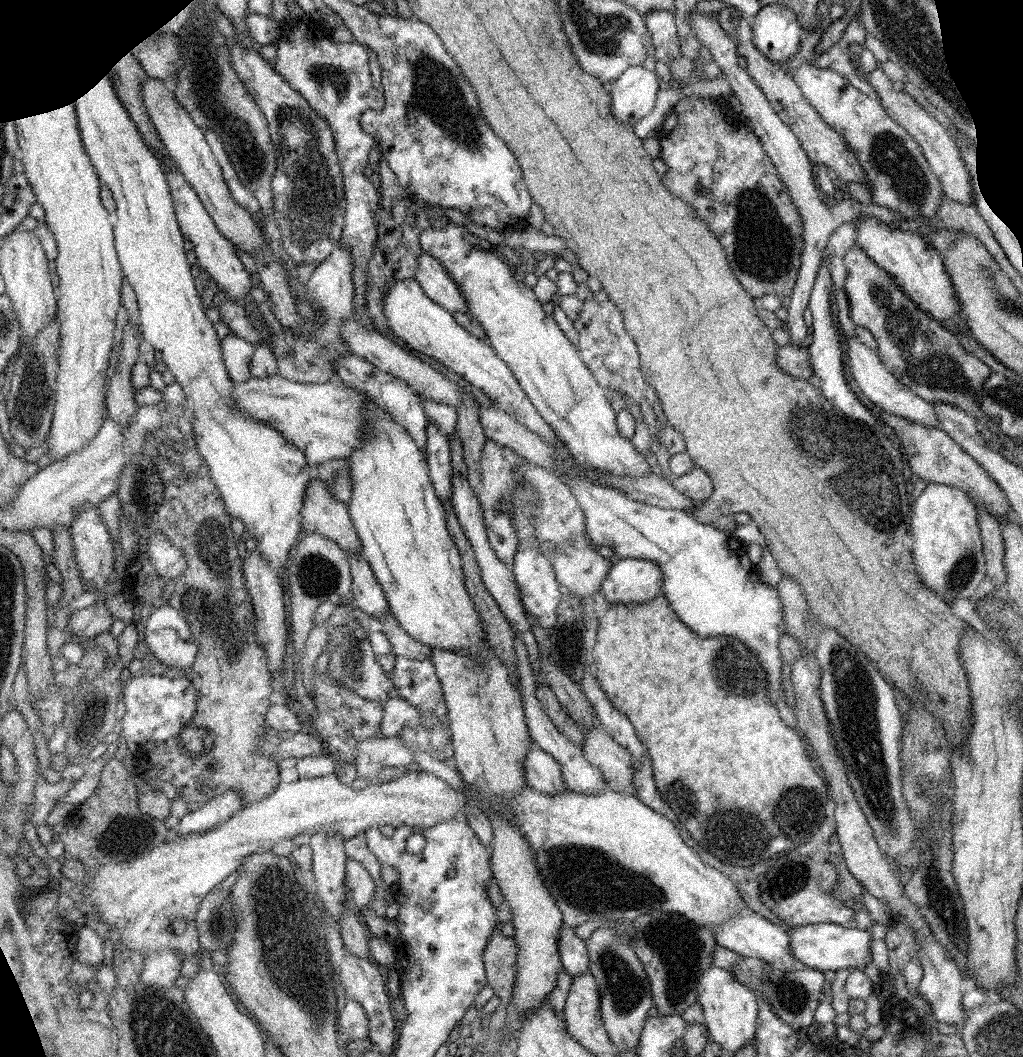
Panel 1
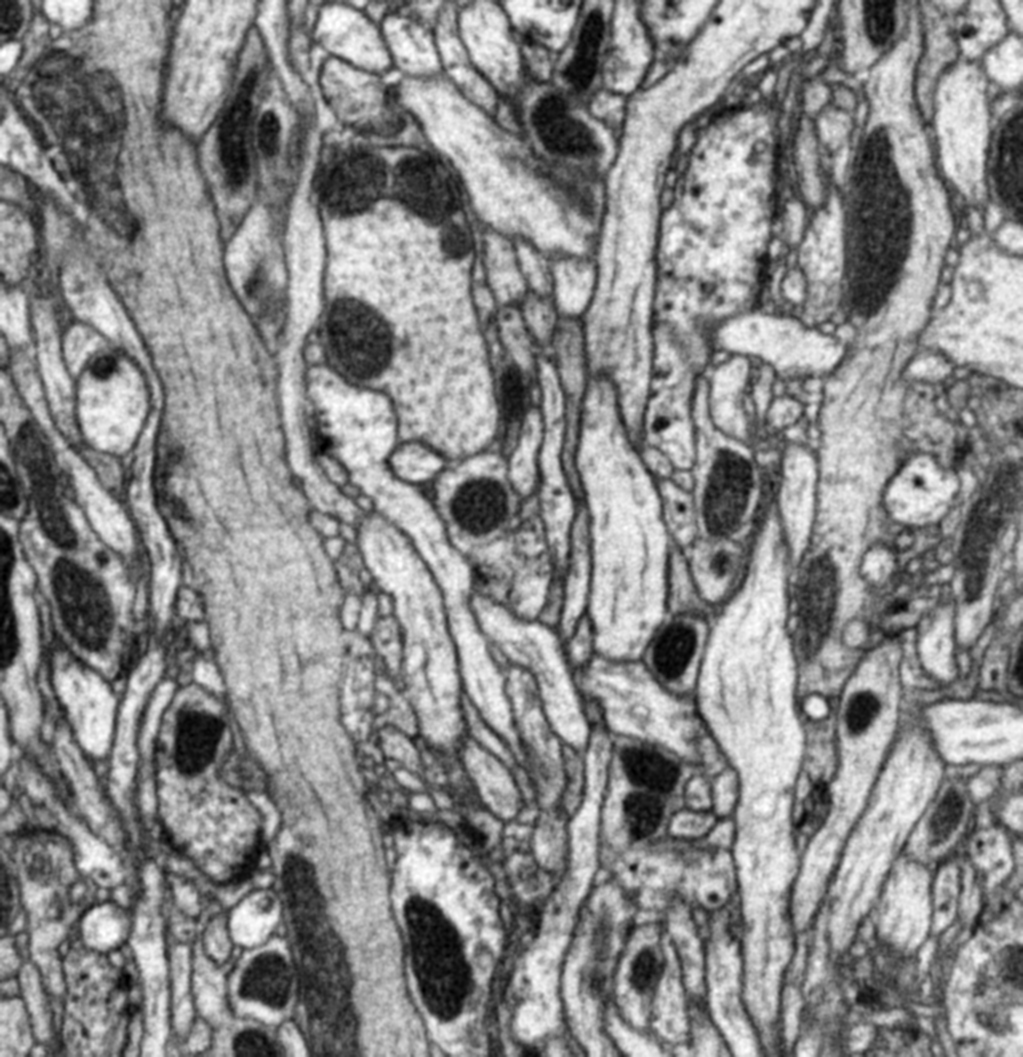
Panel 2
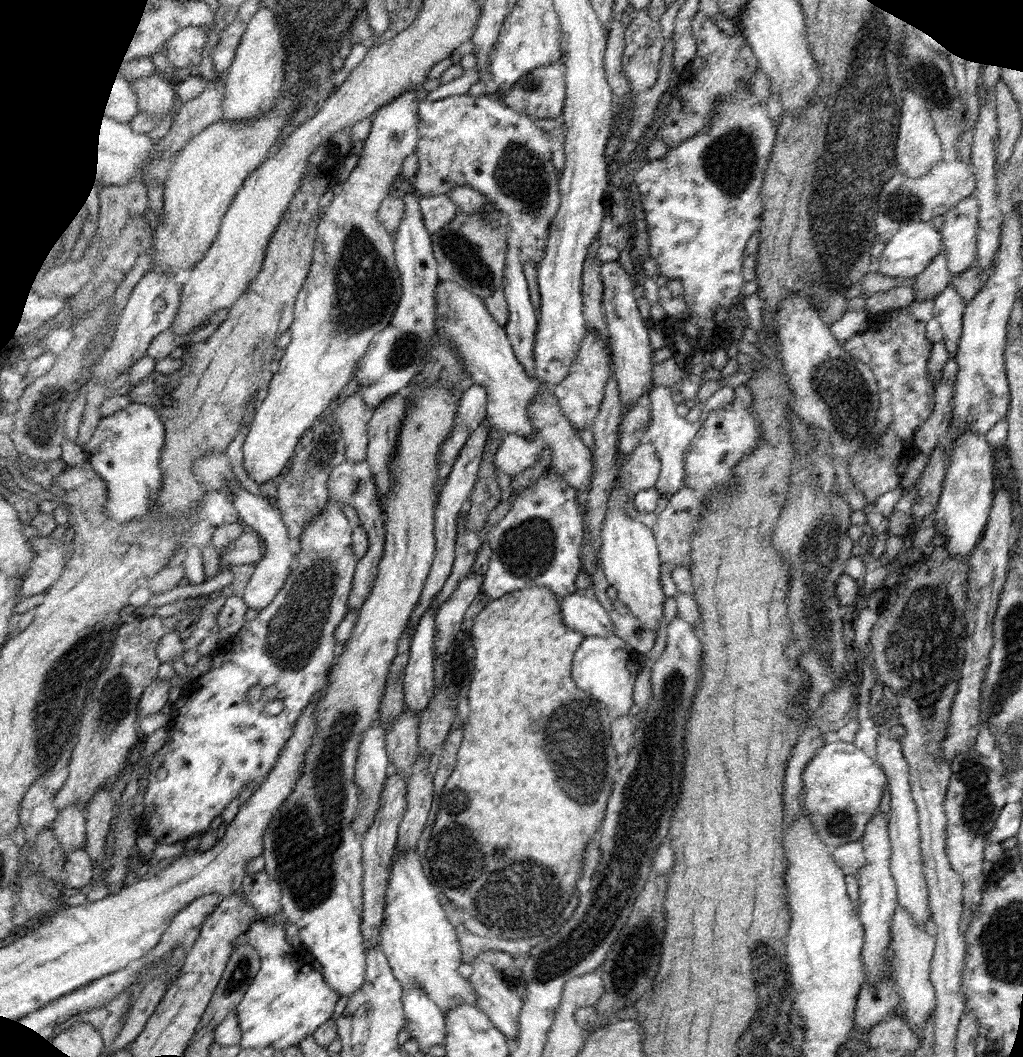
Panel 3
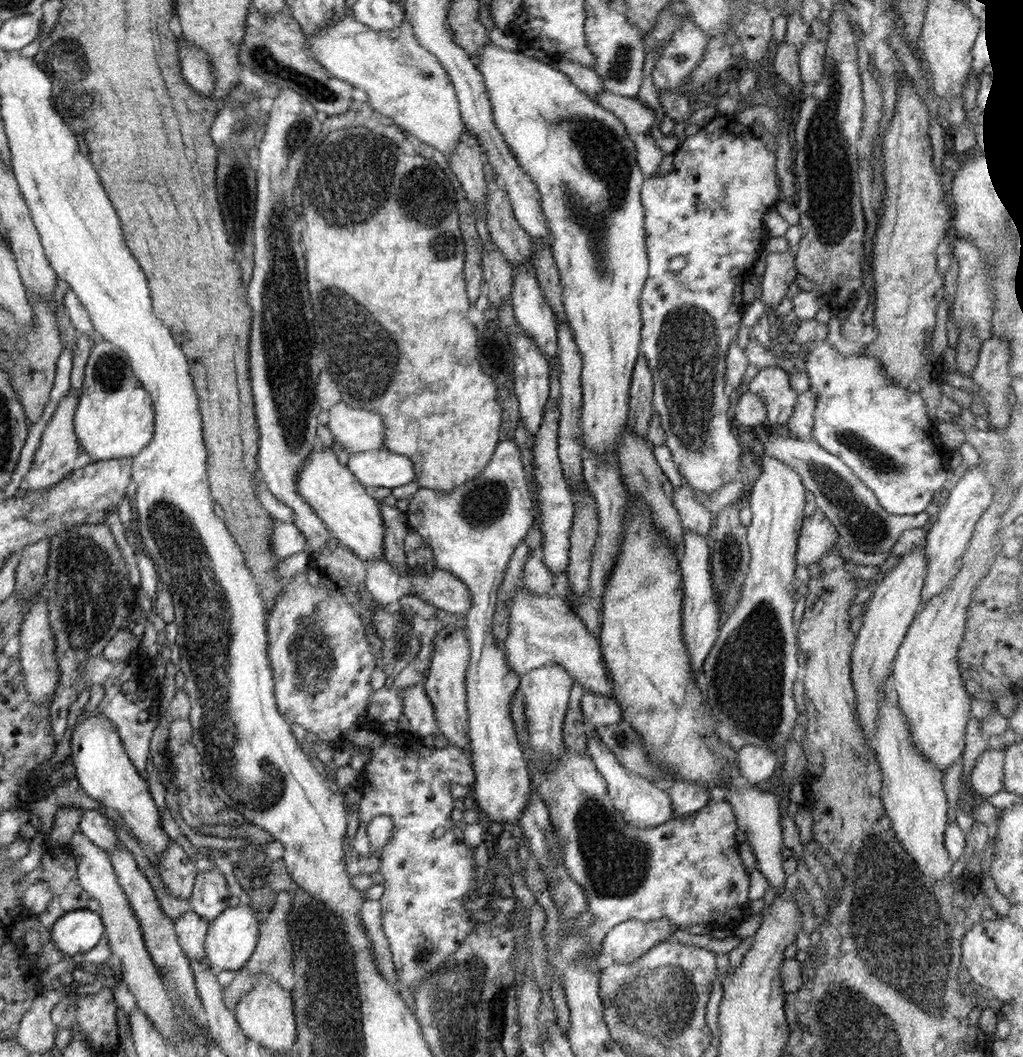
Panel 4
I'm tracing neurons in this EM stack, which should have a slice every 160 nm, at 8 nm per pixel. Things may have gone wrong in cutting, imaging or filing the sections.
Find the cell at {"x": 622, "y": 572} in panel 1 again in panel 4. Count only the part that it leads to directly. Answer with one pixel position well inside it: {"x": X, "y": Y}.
{"x": 383, "y": 469}

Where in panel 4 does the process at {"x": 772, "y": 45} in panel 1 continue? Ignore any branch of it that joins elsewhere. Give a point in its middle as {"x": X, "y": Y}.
{"x": 80, "y": 931}

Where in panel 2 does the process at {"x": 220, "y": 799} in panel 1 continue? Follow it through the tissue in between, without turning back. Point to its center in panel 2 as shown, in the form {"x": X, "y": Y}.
{"x": 928, "y": 366}

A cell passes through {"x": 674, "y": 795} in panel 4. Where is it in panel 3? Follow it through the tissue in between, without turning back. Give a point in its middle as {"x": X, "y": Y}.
{"x": 436, "y": 210}

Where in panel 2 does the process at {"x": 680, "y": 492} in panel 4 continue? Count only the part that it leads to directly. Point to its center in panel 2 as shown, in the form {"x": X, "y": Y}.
{"x": 714, "y": 567}

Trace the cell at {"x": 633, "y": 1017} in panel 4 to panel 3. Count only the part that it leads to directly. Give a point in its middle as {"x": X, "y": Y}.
{"x": 530, "y": 37}

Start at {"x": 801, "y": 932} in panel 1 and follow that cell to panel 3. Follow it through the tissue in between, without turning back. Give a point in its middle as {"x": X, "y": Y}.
{"x": 477, "y": 1048}

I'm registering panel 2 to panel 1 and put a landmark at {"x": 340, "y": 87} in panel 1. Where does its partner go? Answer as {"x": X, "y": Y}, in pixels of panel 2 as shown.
{"x": 537, "y": 1024}

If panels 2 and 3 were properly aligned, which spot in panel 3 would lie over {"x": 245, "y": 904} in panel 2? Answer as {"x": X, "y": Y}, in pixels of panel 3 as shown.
{"x": 900, "y": 269}

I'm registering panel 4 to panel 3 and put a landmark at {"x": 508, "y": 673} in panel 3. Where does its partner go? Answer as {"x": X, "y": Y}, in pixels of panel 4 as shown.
{"x": 451, "y": 388}

